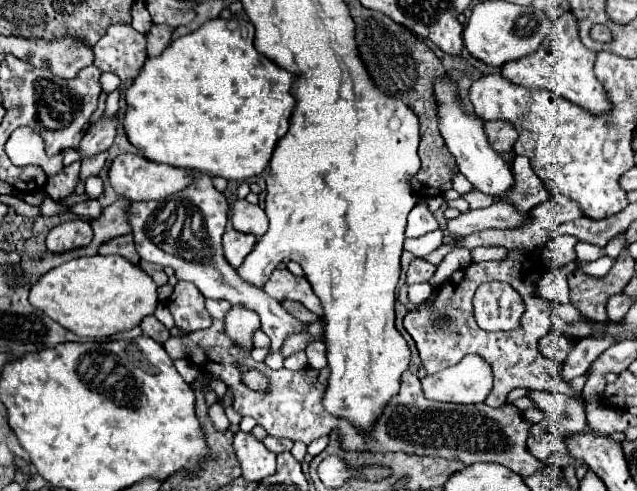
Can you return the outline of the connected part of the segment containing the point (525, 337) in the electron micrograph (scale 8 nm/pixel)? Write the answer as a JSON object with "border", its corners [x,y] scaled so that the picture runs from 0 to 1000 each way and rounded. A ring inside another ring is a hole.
{"border":[[[801,513],[794,530],[788,534],[744,534],[735,542],[735,550],[719,550],[710,558],[706,570],[694,578],[694,591],[688,595],[688,607],[675,619],[669,619],[656,635],[641,635],[634,648],[634,668],[650,688],[662,745],[672,762],[684,762],[703,745],[719,741],[728,725],[747,721],[760,729],[776,762],[776,790],[769,807],[763,811],[763,823],[772,831],[782,831],[794,823],[794,811],[801,794],[807,790],[832,790],[832,794],[860,794],[860,798],[879,798],[895,811],[914,815],[914,802],[904,802],[892,774],[882,770],[882,741],[870,733],[851,729],[845,713],[845,688],[857,684],[860,672],[873,660],[873,640],[863,611],[845,607],[838,599],[845,566],[857,554],[857,546],[841,546],[838,521],[819,517],[819,513]],[[757,574],[788,574],[801,578],[819,607],[826,631],[829,631],[829,656],[816,656],[816,668],[797,672],[797,676],[763,676],[757,672],[744,652],[741,631],[741,607],[747,587]]]}

